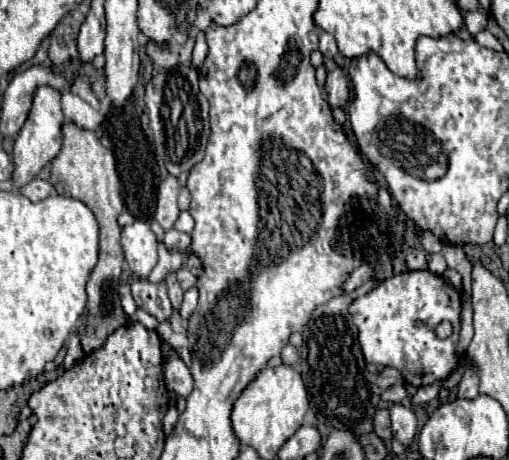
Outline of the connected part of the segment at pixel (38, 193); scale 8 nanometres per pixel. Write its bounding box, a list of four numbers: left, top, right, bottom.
[19,178,53,202]

